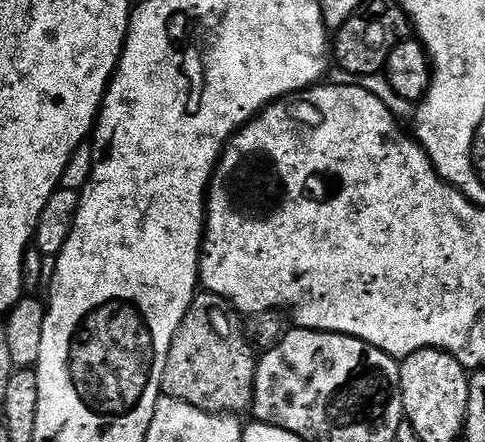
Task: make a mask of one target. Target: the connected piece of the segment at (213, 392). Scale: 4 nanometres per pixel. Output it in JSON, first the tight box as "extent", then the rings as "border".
{"extent":[162,294,258,414],"border":[[[200,294],[192,301],[174,334],[174,342],[166,358],[166,370],[162,378],[163,395],[186,402],[203,412],[241,414],[240,412],[247,413],[251,409],[256,398],[258,356],[252,345],[248,343],[248,339],[244,337],[243,327],[236,325],[235,328],[227,311],[229,312],[229,309],[225,307],[219,296]]]}

